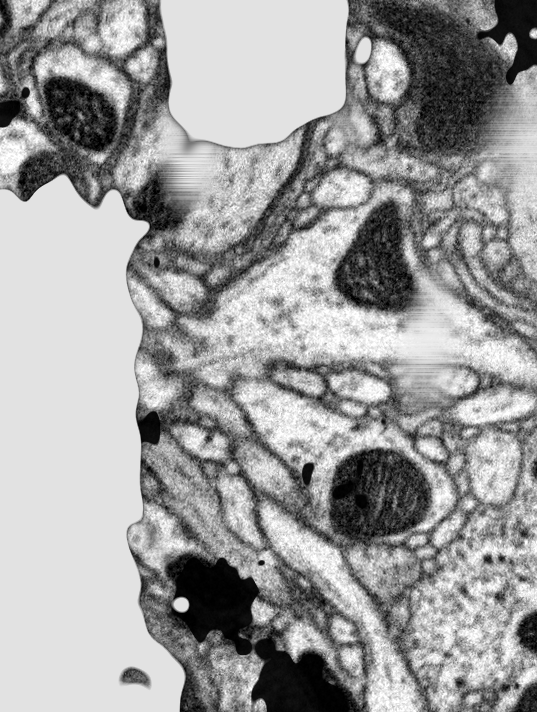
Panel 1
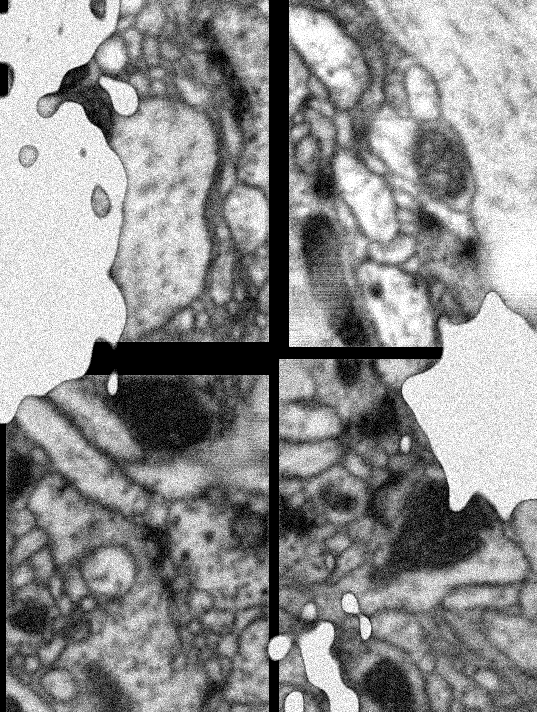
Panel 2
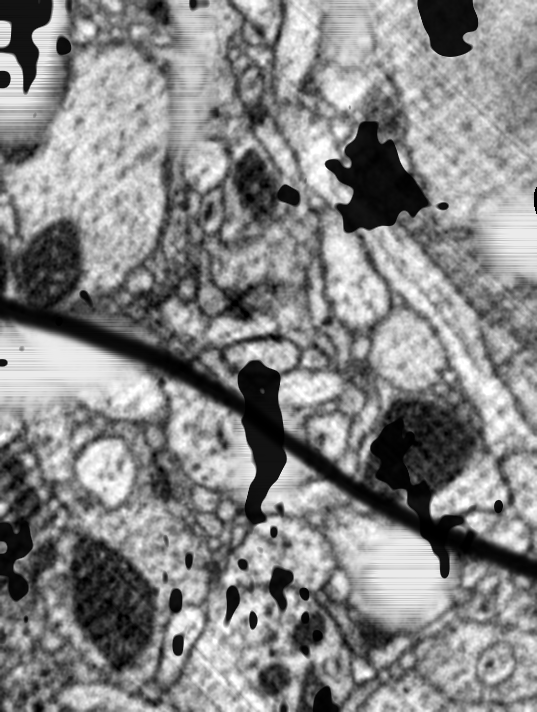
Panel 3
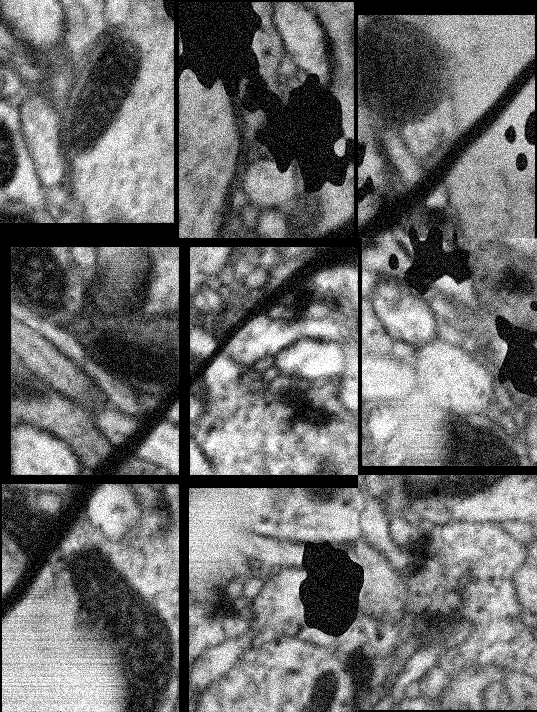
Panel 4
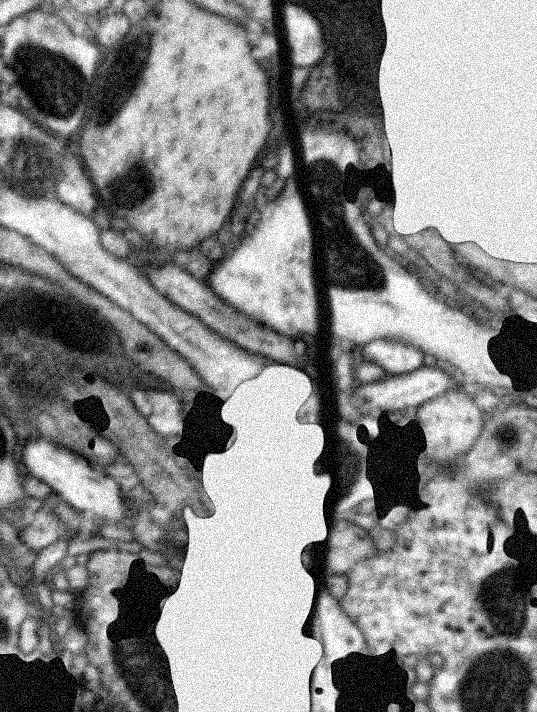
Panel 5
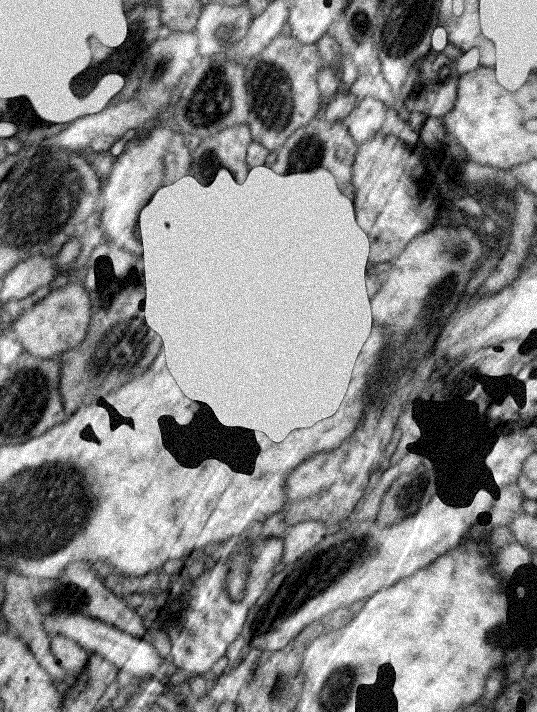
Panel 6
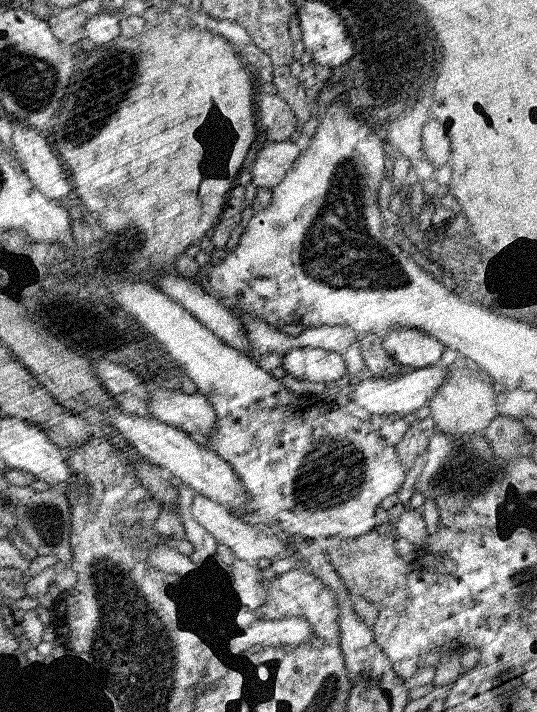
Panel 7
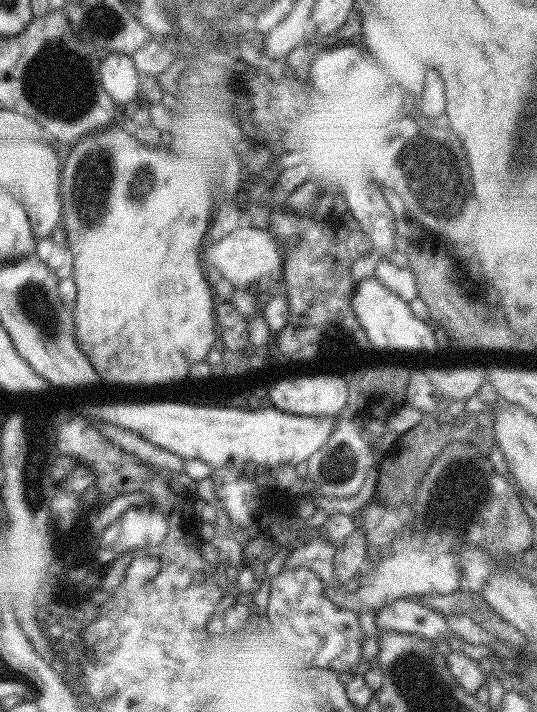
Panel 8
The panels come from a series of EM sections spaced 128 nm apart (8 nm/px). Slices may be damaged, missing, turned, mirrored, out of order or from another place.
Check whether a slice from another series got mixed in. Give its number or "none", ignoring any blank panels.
6

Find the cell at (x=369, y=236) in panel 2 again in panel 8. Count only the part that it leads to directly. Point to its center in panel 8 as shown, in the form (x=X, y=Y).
(x=366, y=200)

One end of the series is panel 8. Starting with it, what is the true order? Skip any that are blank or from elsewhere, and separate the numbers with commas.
8, 2, 3, 4, 7, 5, 1

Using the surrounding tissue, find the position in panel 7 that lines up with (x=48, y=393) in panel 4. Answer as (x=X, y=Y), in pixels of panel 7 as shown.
(x=18, y=366)

